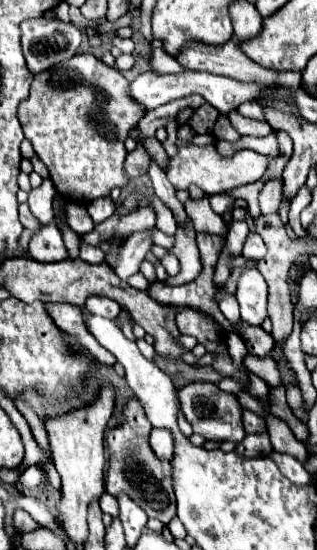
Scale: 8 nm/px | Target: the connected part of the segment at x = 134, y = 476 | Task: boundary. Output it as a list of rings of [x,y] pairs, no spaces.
[[[133,397],[125,409],[123,409],[125,421],[117,425],[107,435],[107,445],[111,451],[109,459],[109,471],[107,471],[107,493],[119,495],[129,493],[131,499],[135,499],[143,509],[153,509],[153,517],[161,523],[169,523],[175,517],[175,499],[173,499],[173,487],[169,483],[169,461],[159,461],[157,455],[149,447],[149,421],[145,419],[145,413],[141,411],[141,403],[137,403],[137,397]]]

